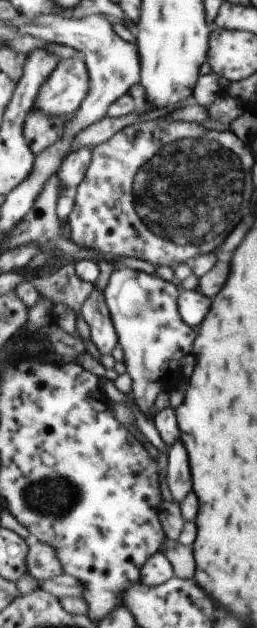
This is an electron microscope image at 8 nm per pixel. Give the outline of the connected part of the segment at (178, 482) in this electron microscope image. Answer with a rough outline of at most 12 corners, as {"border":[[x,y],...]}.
{"border":[[184,441],[170,447],[168,485],[181,504],[193,491]]}

